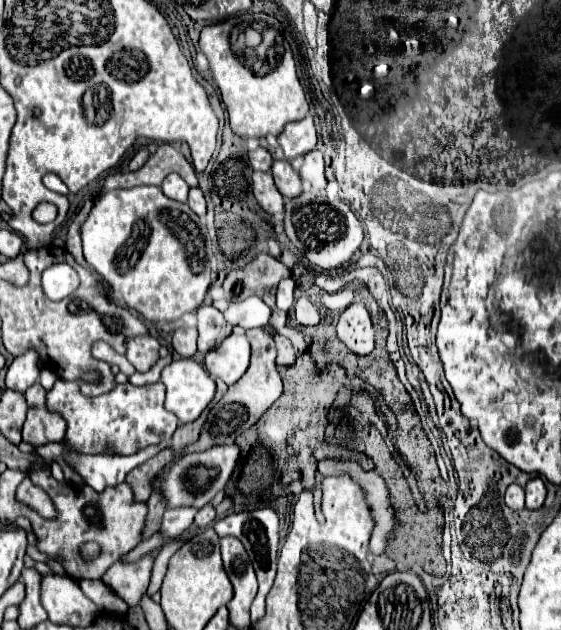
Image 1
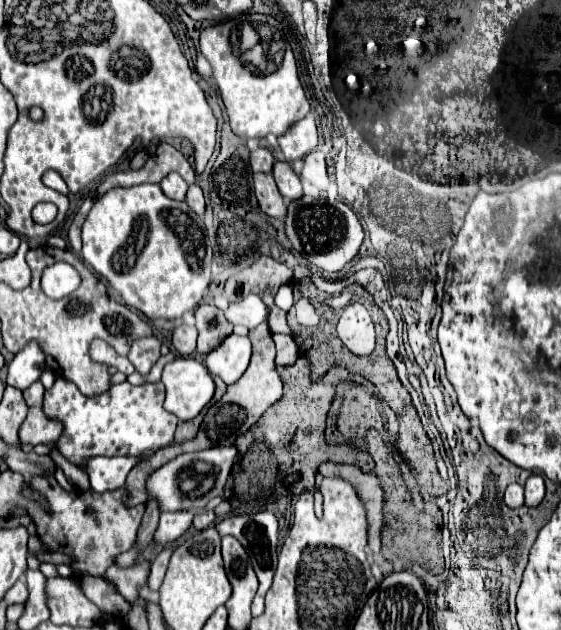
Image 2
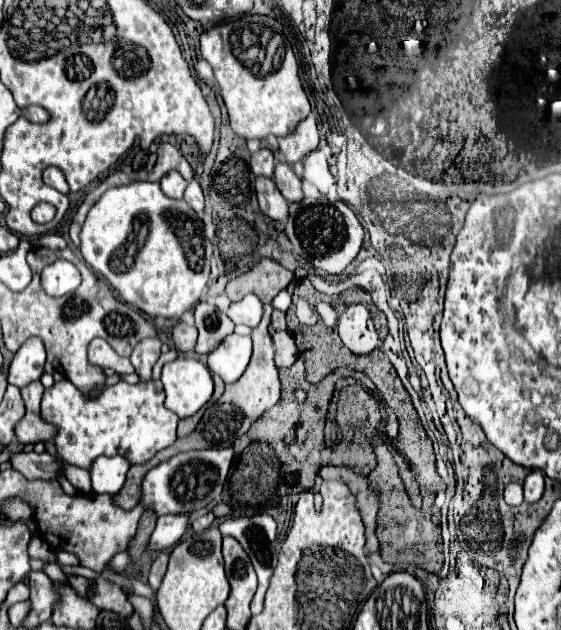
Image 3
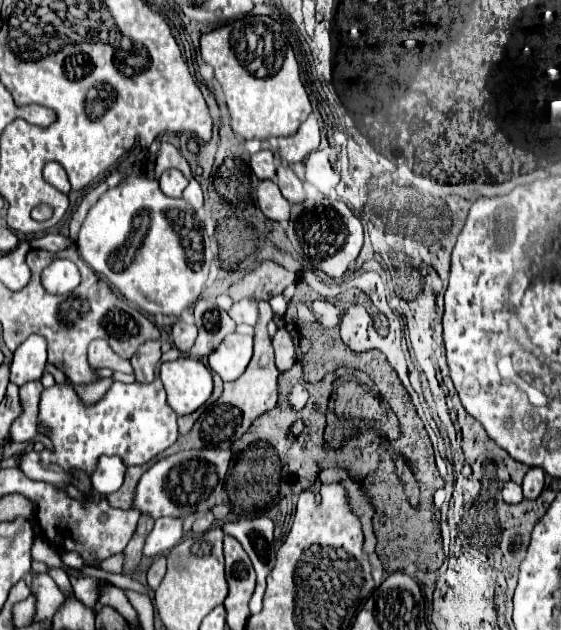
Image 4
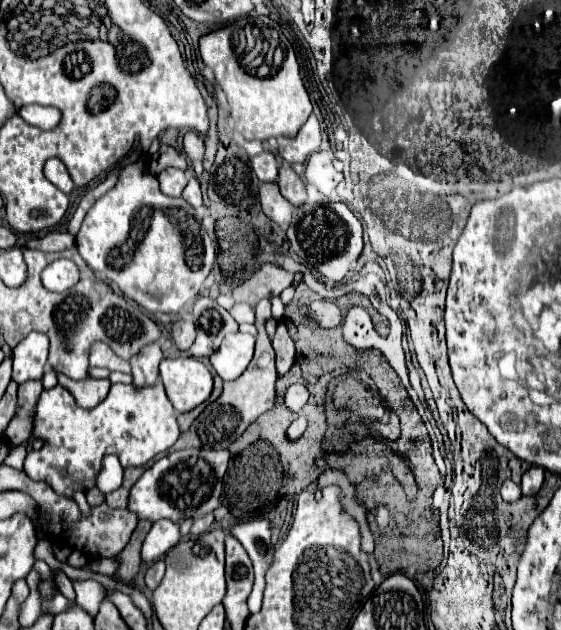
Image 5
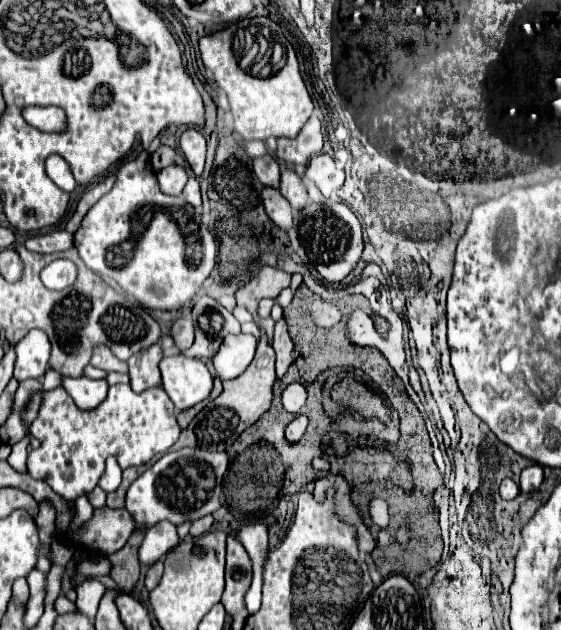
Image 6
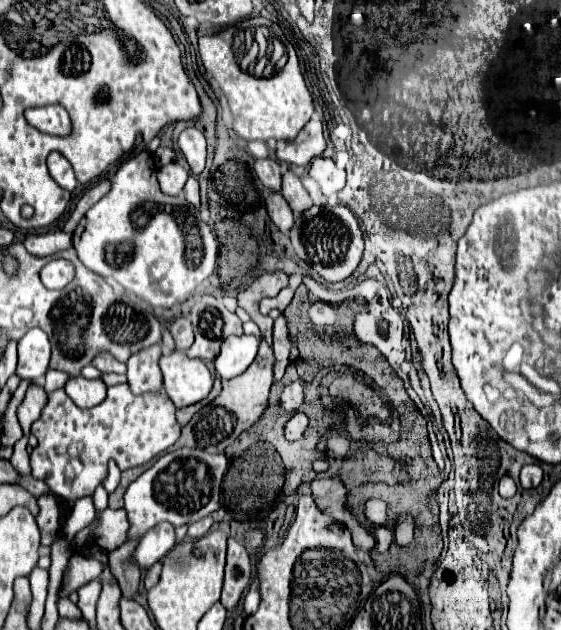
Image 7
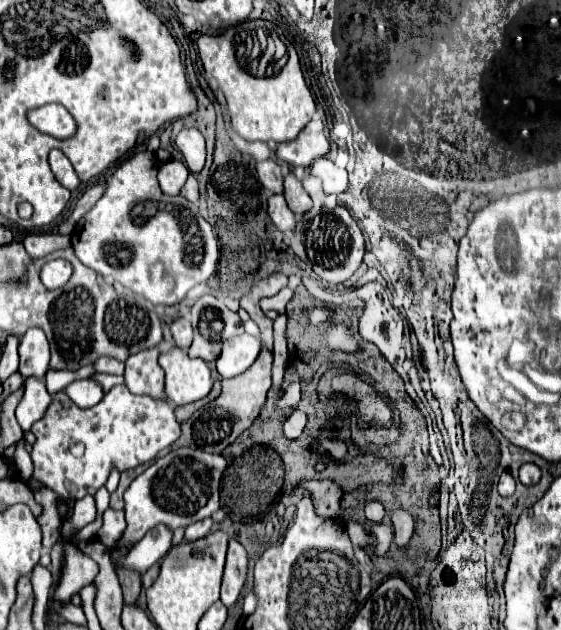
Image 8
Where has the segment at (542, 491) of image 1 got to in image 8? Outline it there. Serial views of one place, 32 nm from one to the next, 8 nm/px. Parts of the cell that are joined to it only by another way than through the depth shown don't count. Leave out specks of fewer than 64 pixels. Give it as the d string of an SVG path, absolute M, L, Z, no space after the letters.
M524 464L520 468L520 482L524 486L536 486L540 482L540 476L542 476L542 472L536 464Z

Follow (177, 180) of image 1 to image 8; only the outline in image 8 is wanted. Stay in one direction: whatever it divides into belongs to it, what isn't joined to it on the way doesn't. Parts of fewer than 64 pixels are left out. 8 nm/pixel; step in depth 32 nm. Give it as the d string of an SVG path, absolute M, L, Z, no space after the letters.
M170 160L168 164L162 164L158 170L158 182L160 182L162 192L170 196L180 194L180 188L184 186L188 174L190 174L188 168L180 160Z

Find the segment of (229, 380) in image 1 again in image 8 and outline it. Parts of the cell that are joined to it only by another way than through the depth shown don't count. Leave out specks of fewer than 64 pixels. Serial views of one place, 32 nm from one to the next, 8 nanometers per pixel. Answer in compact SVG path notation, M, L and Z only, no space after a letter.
M242 334L222 342L222 354L216 360L216 370L222 378L234 378L246 372L260 354L260 338Z

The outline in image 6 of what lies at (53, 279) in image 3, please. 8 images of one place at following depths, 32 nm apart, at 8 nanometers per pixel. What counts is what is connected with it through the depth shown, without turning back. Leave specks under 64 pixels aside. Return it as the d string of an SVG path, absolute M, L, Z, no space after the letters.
M54 260L42 270L42 284L48 290L64 290L76 282L76 264L70 260Z

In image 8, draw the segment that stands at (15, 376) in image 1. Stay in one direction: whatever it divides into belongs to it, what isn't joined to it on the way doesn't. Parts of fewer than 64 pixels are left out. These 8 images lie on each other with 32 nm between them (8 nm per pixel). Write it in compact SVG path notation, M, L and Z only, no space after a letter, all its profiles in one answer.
M30 328L22 338L20 338L20 366L18 372L24 378L42 378L48 370L50 362L50 344L48 338L44 336L42 328Z

